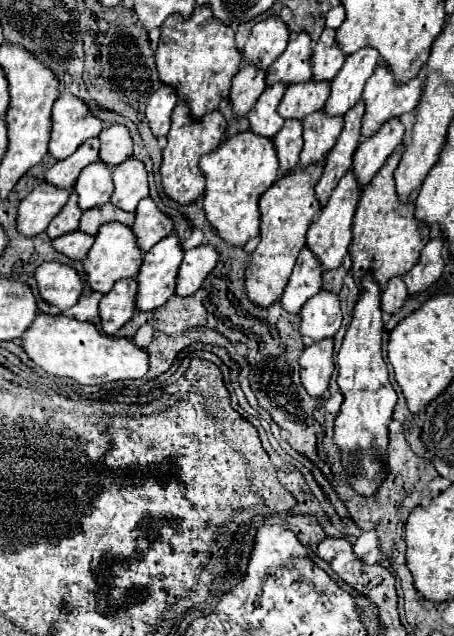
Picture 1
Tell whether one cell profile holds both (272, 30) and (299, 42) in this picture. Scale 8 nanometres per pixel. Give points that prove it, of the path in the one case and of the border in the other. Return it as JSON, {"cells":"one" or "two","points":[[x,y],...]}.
{"cells":"two","points":[[266,71],[267,68],[270,68],[270,65],[274,63],[274,61],[278,59],[278,57],[282,55],[282,53],[285,51],[291,32]]}

